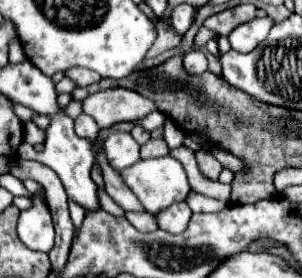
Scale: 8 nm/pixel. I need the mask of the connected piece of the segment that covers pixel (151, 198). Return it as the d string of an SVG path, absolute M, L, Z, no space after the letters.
M172 156L140 160L120 174L148 212L160 212L190 192L184 168Z

